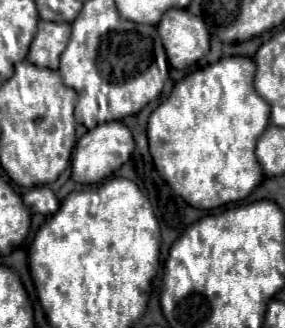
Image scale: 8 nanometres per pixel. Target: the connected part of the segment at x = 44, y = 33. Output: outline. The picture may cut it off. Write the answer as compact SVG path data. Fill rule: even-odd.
M38 21L38 33L30 45L28 61L38 67L58 69L58 59L68 43L68 37L70 37L68 23Z

